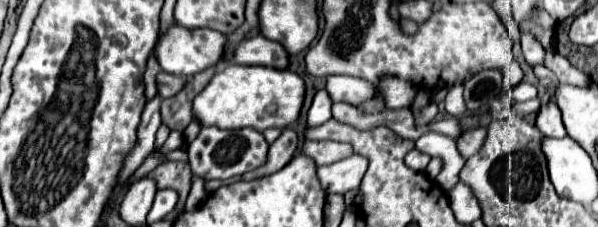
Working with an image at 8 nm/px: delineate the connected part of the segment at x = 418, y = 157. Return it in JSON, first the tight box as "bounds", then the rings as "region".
{"bounds":[404,148,429,171],"region":[[[414,148],[406,154],[404,161],[415,171],[425,171],[425,167],[429,163],[429,157]]]}

